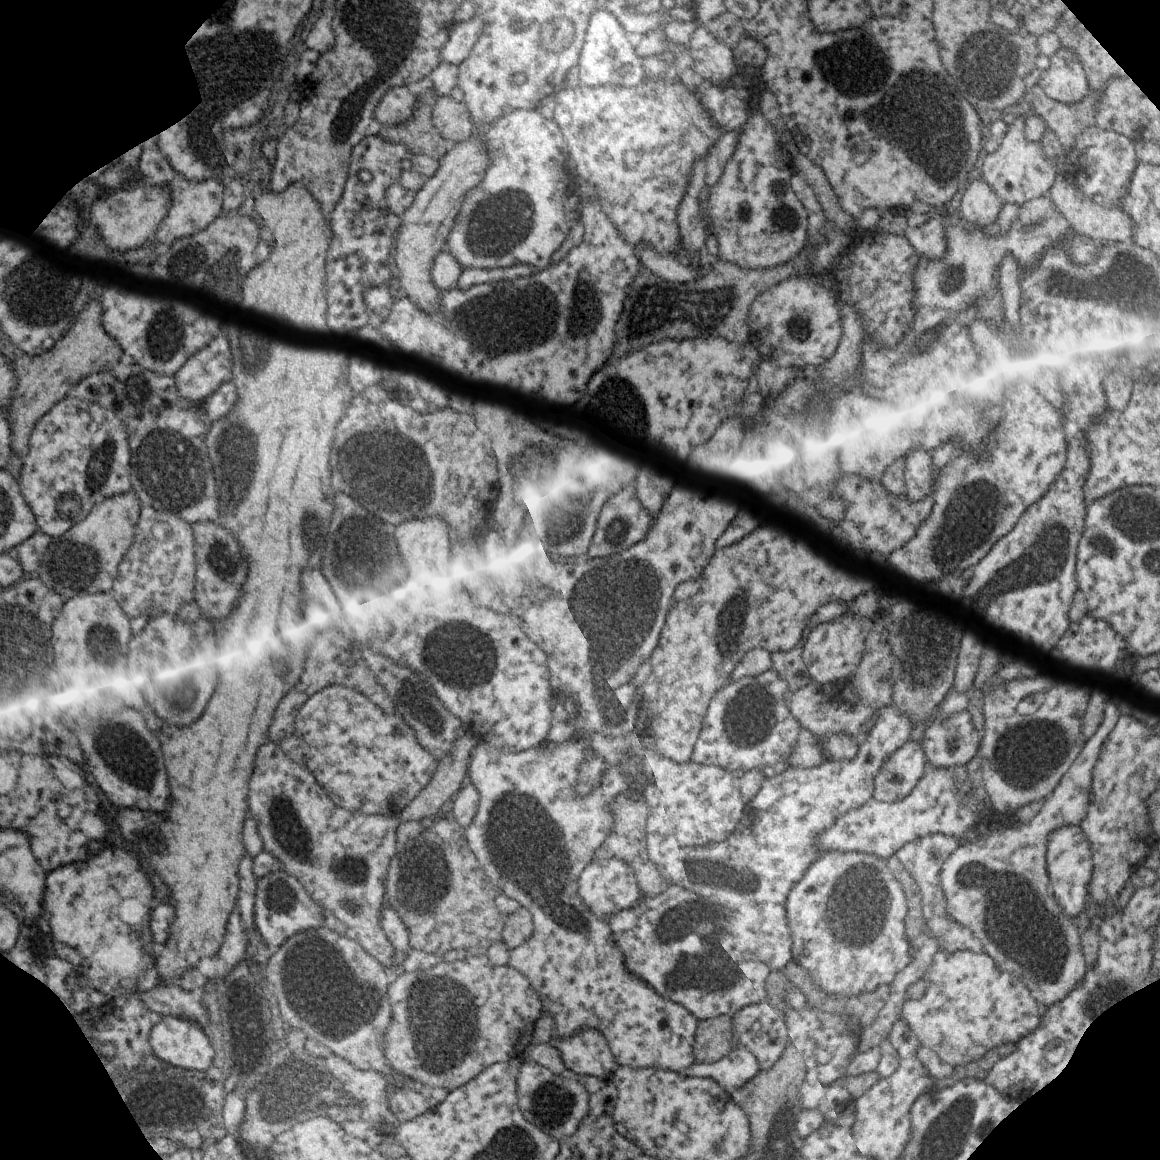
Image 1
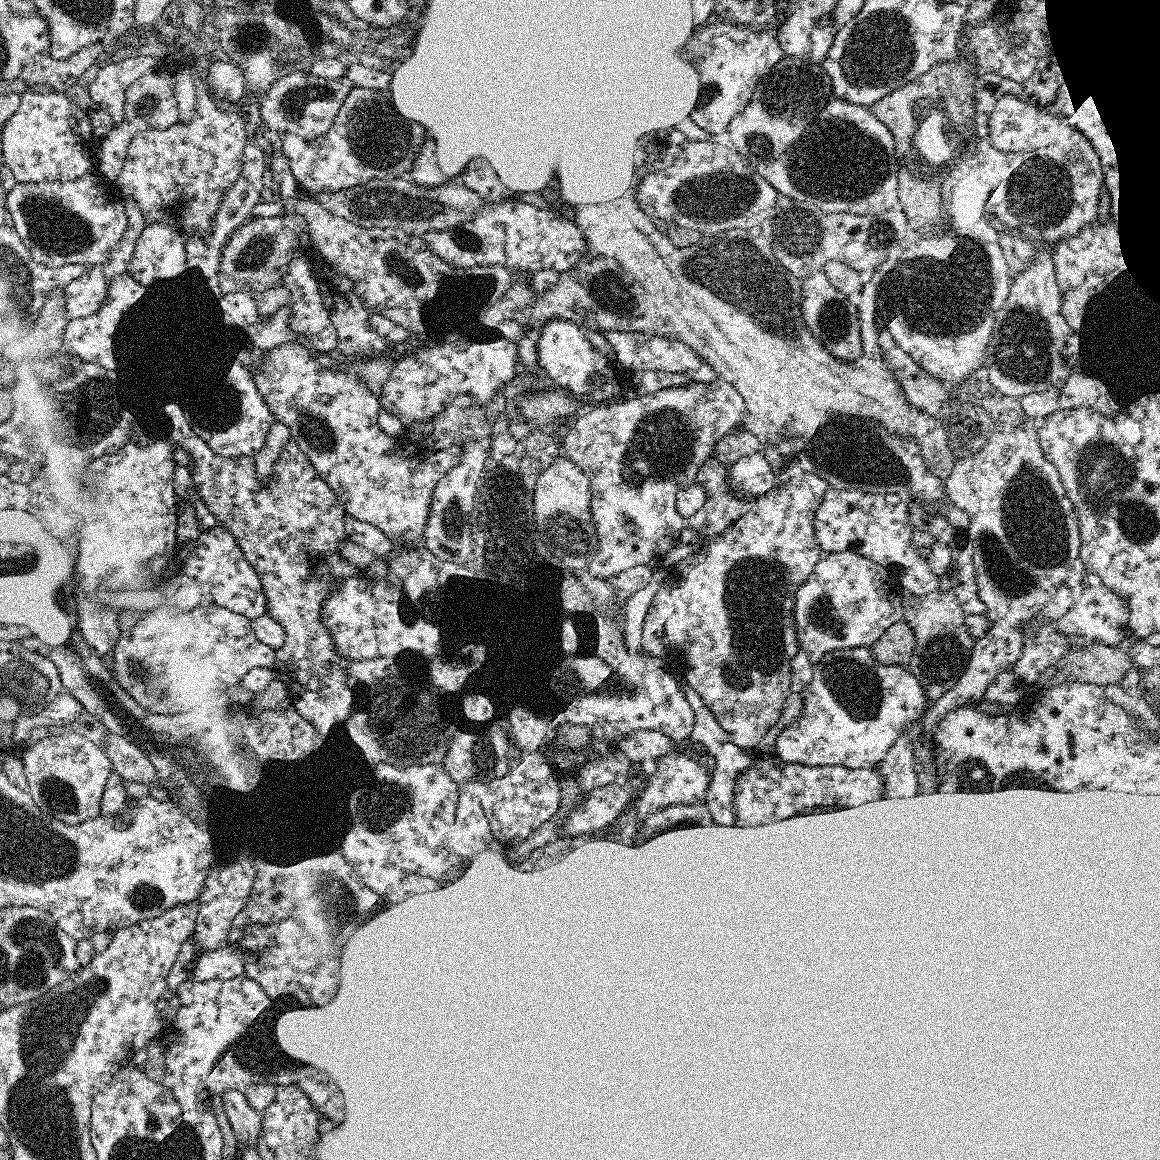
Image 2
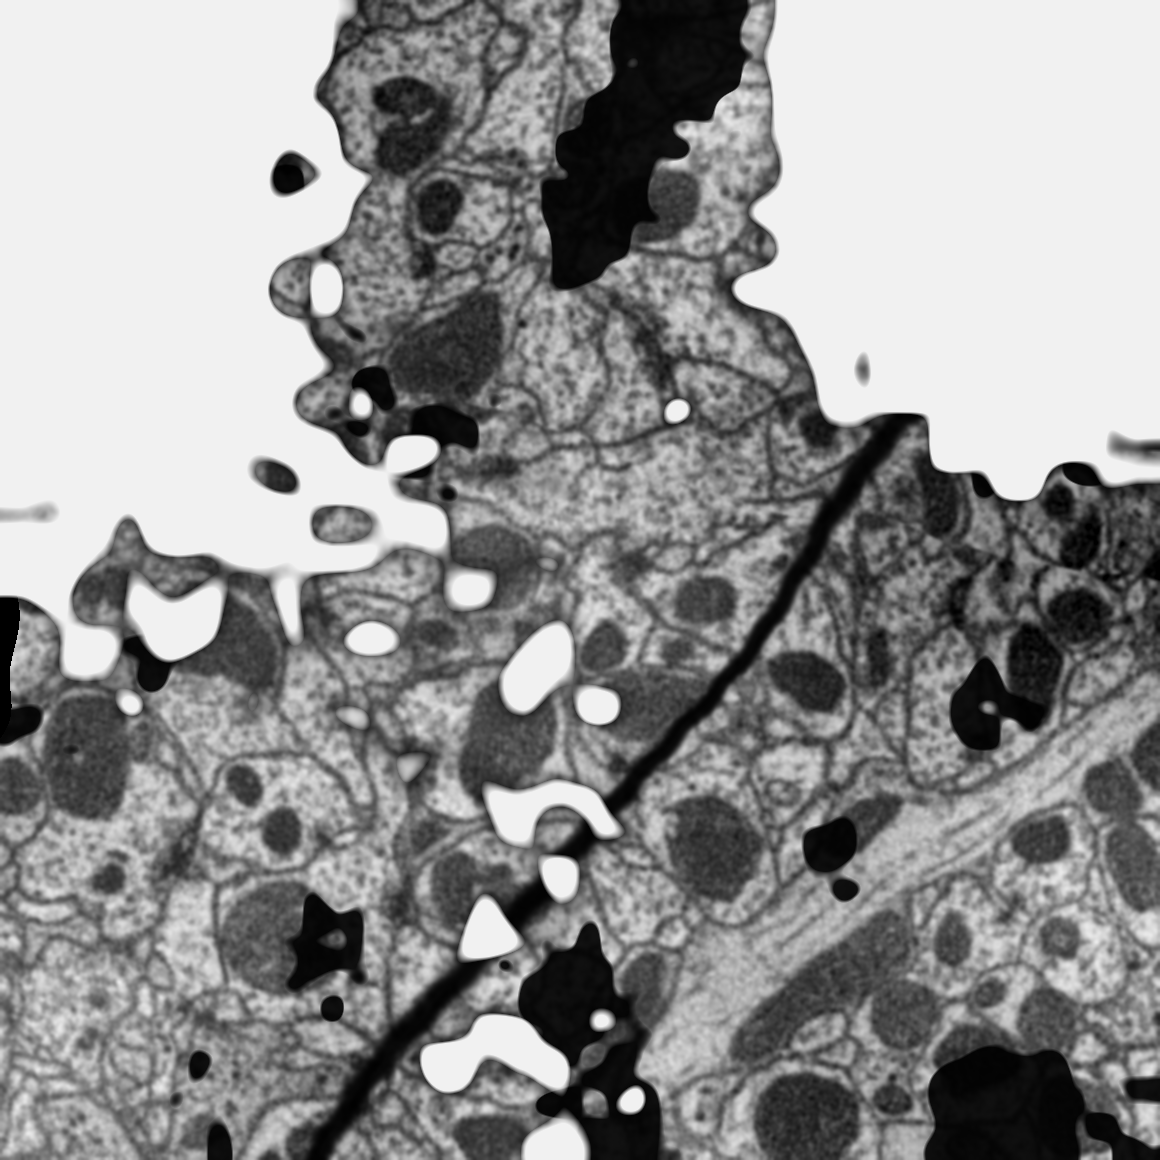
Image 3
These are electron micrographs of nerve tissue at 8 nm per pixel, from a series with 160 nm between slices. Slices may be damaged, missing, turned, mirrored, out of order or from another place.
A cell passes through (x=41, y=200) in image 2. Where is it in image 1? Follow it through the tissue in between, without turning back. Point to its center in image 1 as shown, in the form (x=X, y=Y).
(x=555, y=1106)

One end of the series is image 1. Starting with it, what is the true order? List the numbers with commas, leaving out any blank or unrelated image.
1, 3, 2

